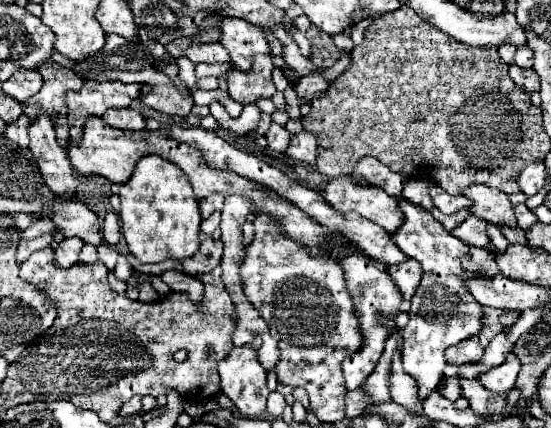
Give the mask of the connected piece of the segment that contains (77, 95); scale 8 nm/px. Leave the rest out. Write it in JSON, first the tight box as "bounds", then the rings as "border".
{"bounds":[66,81,148,141],"border":[[[84,81],[80,91],[70,91],[66,95],[68,105],[68,125],[72,141],[82,137],[84,121],[90,115],[102,117],[110,107],[130,107],[134,99],[140,99],[148,91],[142,83],[122,83],[122,81]]]}

